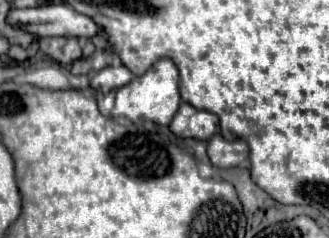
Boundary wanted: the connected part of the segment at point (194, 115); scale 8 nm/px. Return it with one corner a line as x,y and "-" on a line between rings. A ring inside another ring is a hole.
182,102
170,122
170,130
180,138
210,140
214,134
218,134
218,116

